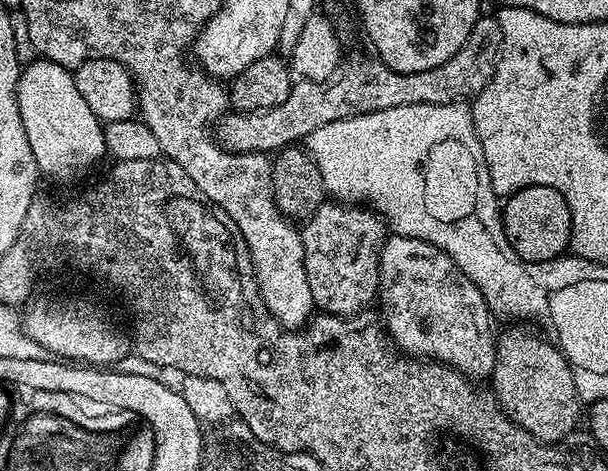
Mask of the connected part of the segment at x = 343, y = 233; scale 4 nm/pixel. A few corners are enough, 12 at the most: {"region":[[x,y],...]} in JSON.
{"region":[[325,203],[302,225],[304,276],[319,310],[356,309],[324,287],[358,283],[358,261],[378,261],[386,240],[379,212]]}

